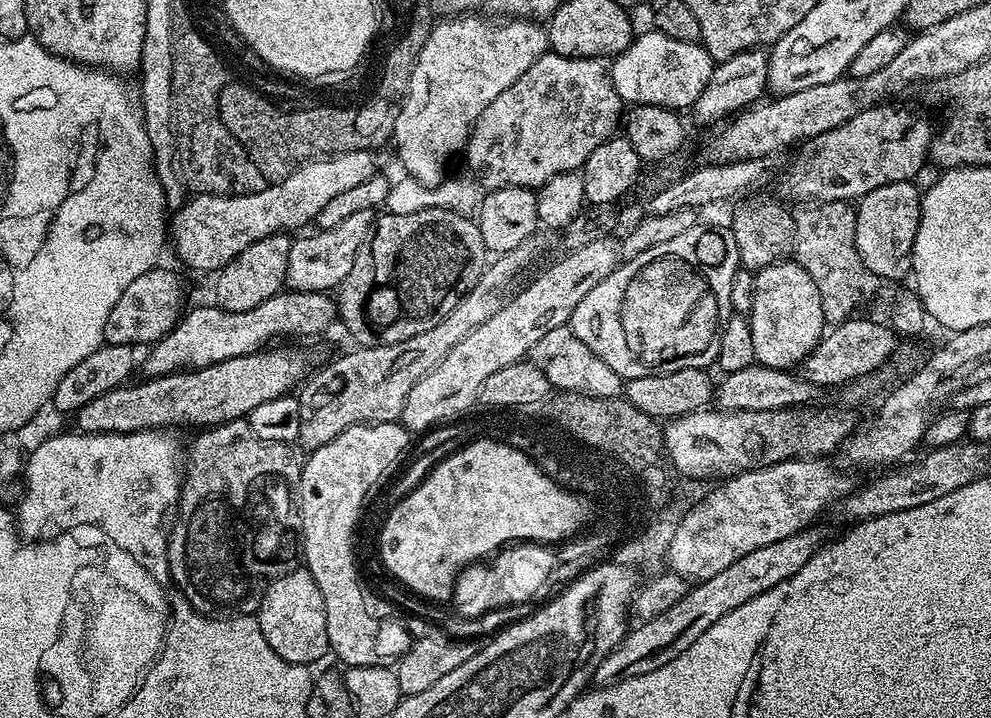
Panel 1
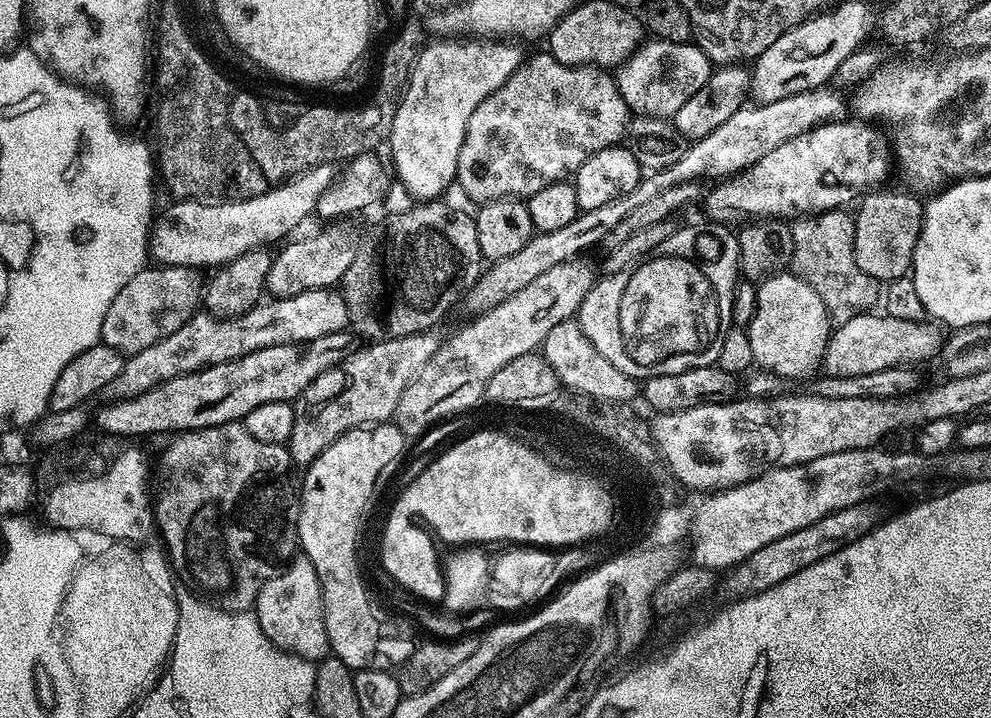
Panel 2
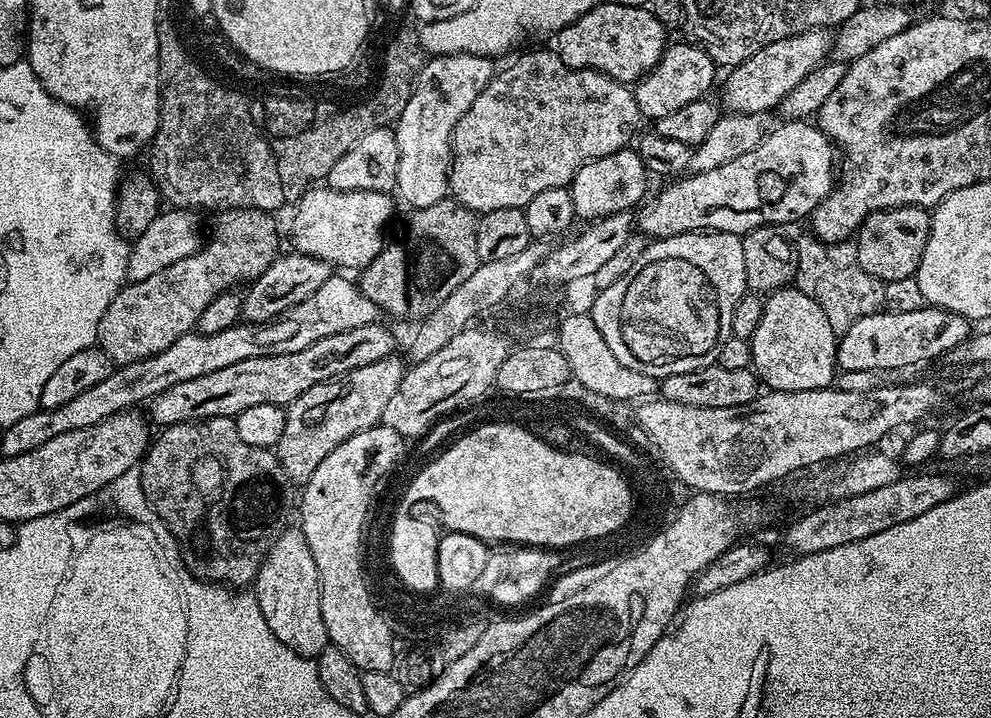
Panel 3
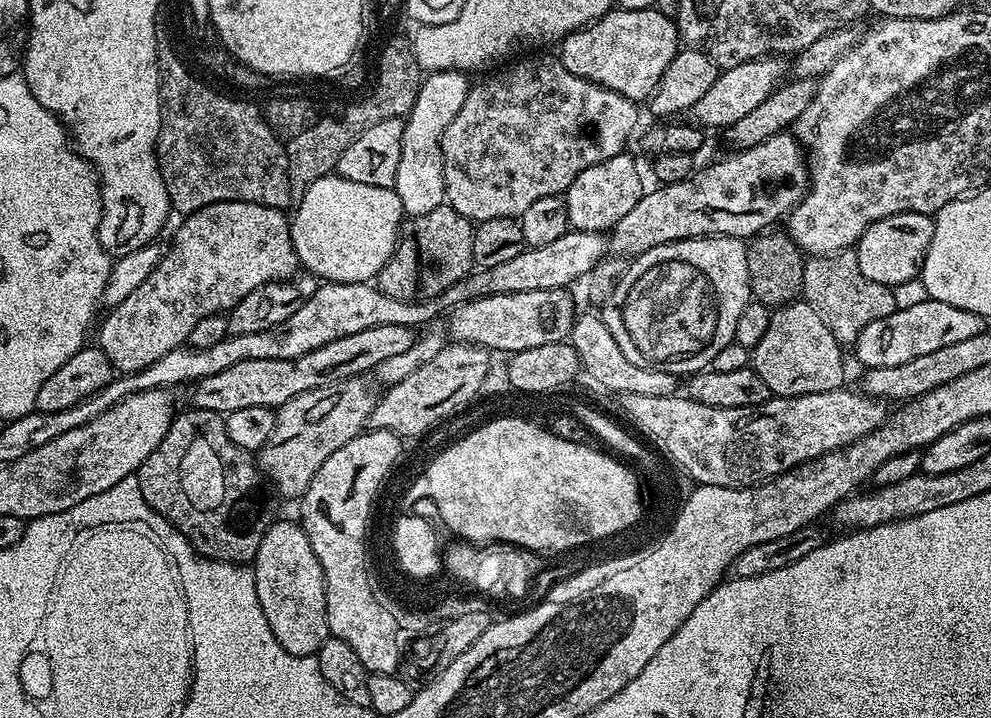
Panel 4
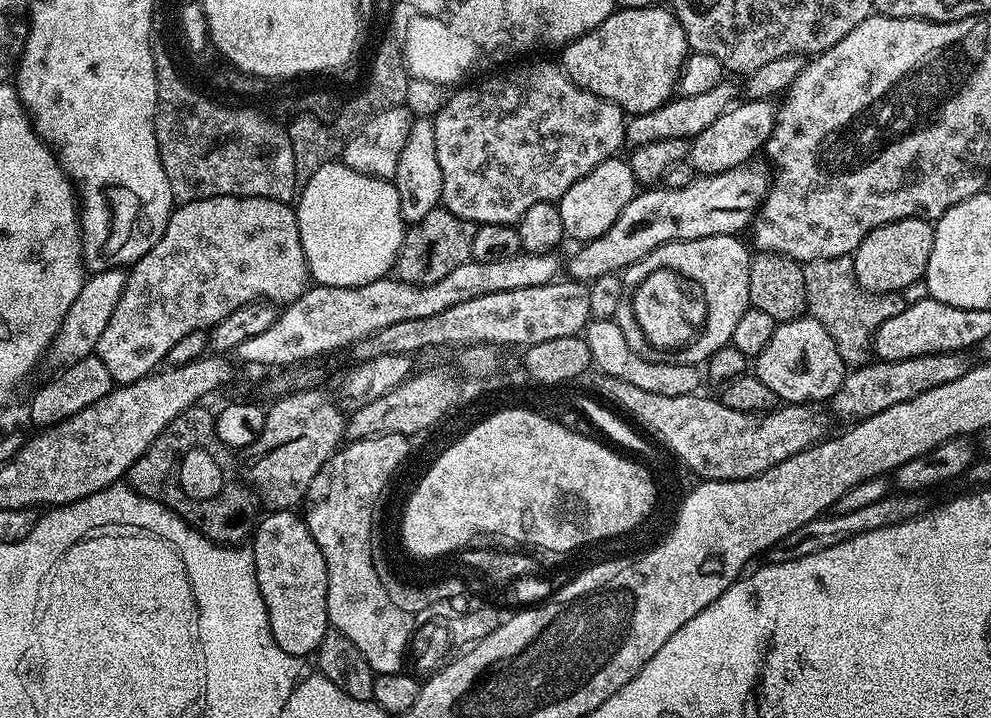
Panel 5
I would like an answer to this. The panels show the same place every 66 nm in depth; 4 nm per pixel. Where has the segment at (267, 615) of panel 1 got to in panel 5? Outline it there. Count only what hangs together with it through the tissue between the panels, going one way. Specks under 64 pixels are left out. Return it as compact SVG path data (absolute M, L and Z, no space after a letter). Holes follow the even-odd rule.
M272 510L269 516L261 515L250 540L258 590L262 594L262 602L266 602L268 629L272 631L274 642L287 657L311 657L319 648L322 638L330 630L328 622L328 571L326 558L322 558L322 550L318 550L318 542L310 534L303 515L292 510Z

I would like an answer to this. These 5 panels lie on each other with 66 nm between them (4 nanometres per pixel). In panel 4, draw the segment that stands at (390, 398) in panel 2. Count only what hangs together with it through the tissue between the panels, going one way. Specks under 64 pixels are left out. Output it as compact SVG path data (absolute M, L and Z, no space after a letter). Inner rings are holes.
M352 376L337 384L298 394L298 398L290 398L290 402L275 409L274 434L260 447L258 467L286 499L303 497L314 474L322 470L322 462L365 431L378 399L378 392L372 389L371 383L373 381L364 376Z

